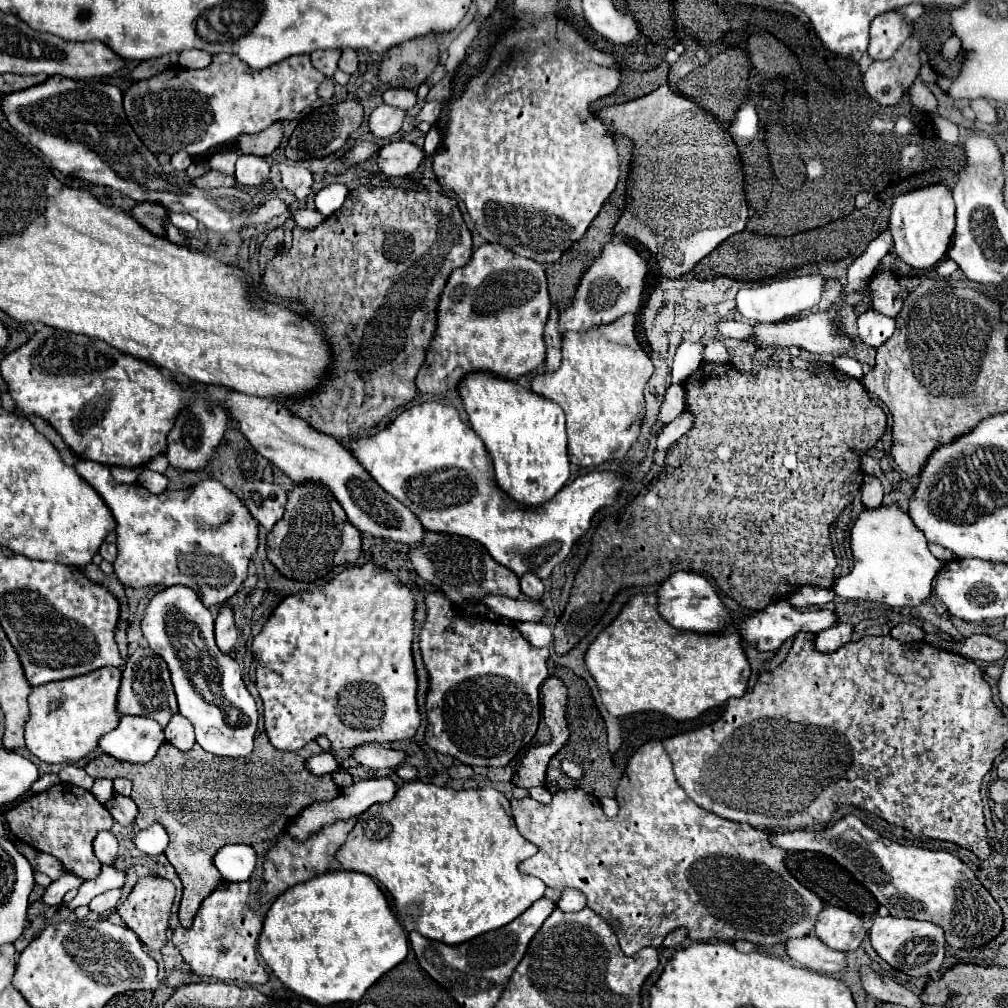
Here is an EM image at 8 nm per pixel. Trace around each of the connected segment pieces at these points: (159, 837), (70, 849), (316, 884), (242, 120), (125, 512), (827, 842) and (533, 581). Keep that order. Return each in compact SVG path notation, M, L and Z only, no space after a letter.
M154 823L142 831L138 831L132 839L132 843L146 855L160 855L164 853L164 849L168 847L168 831L160 825L160 823Z
M58 783L48 791L32 795L12 807L6 813L6 823L14 837L38 851L54 855L70 873L82 879L94 879L100 873L100 861L94 857L92 841L98 831L110 829L112 815L102 803L94 799L90 791L68 783Z
M342 869L312 877L284 891L266 913L258 951L286 987L320 1007L328 1007L332 1003L360 1001L384 973L400 965L408 955L408 933L396 921L384 893L370 877Z
M220 53L212 57L212 63L204 69L176 69L162 71L150 79L142 79L130 85L124 93L124 111L136 135L142 143L154 153L174 155L178 151L186 151L190 155L202 155L216 145L236 139L244 133L260 133L276 121L294 119L300 111L312 105L318 99L318 85L326 77L316 71L310 63L310 55L294 55L284 59L284 63L276 63L276 67L268 67L264 71L252 71L244 61L236 59L236 55Z
M80 459L76 465L76 471L78 471L78 475L82 477L82 479L86 479L96 491L98 491L98 495L104 499L104 503L108 505L108 509L112 511L112 517L114 517L114 521L116 521L116 535L118 535L118 539L116 539L116 547L118 547L118 557L116 557L116 561L114 561L114 573L116 573L116 577L122 581L122 585L126 585L126 587L134 587L134 589L140 589L140 587L172 587L172 585L186 585L186 587L192 587L198 595L200 595L200 601L206 605L206 607L216 607L216 605L224 605L238 589L240 589L240 585L242 585L242 581L246 579L246 567L248 567L248 563L250 563L250 559L252 559L252 555L254 555L254 551L256 551L256 547L258 547L258 523L256 523L256 519L250 515L250 511L246 509L246 505L230 491L230 489L226 489L222 483L218 483L218 481L214 481L214 479L206 479L206 481L202 481L202 483L198 483L196 487L192 487L192 489L182 489L182 491L166 491L166 493L162 493L162 495L150 495L144 487L140 487L138 483L130 483L130 485L126 485L126 483L116 483L114 479L112 479L112 475L110 475L110 469L108 467L104 467L104 465L100 465L100 463L92 463L92 461L86 461L86 459Z
M848 815L822 831L792 831L772 835L770 843L784 851L816 851L846 867L894 917L932 921L944 929L948 945L974 949L994 939L1002 929L1002 911L976 875L954 855L918 847L902 847Z
M532 573L522 575L522 577L520 577L520 585L522 585L522 591L524 591L530 599L540 599L540 595L542 595L542 591L544 591L542 581L540 581L536 575L532 575Z

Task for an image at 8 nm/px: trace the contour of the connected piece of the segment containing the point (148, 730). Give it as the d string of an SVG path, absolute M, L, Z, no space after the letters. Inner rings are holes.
M122 715L118 727L100 739L100 749L122 761L148 763L162 743L164 731L154 719Z

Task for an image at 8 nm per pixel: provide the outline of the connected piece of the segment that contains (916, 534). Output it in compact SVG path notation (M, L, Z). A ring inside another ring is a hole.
M898 505L864 509L852 525L850 547L854 569L850 575L840 577L834 583L834 593L846 599L880 601L890 607L916 607L928 599L932 579L942 567L942 563L930 553L924 533Z

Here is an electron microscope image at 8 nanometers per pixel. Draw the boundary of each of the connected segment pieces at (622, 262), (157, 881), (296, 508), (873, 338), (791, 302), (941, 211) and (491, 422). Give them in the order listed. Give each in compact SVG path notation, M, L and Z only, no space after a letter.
M610 241L604 251L594 259L588 271L580 277L572 305L560 313L558 327L560 335L566 331L590 331L590 327L600 327L614 323L622 315L638 313L642 305L642 287L646 277L646 261L638 255L634 247L626 241Z
M146 875L134 885L132 893L118 905L118 915L140 937L140 941L148 949L162 949L166 945L166 931L168 931L172 903L174 903L172 881L158 877L158 875Z
M302 483L288 491L284 517L268 533L268 559L290 579L314 581L324 577L332 567L354 563L362 549L362 533L348 523L348 517L334 495L320 483Z
M874 309L858 315L858 337L864 345L878 349L894 333L894 319L886 317Z
M804 275L786 281L774 281L770 285L740 289L736 295L736 309L744 319L768 319L768 323L772 323L792 315L800 315L802 311L810 311L820 303L820 293L822 293L822 277Z
M944 181L900 193L890 209L890 231L896 255L914 269L930 269L948 251L954 233L954 215L956 207L952 203L952 191Z
M472 373L460 383L470 427L484 441L494 463L496 483L520 505L538 507L554 499L570 477L566 453L564 411L540 395L526 391L516 381L504 381L486 373Z

